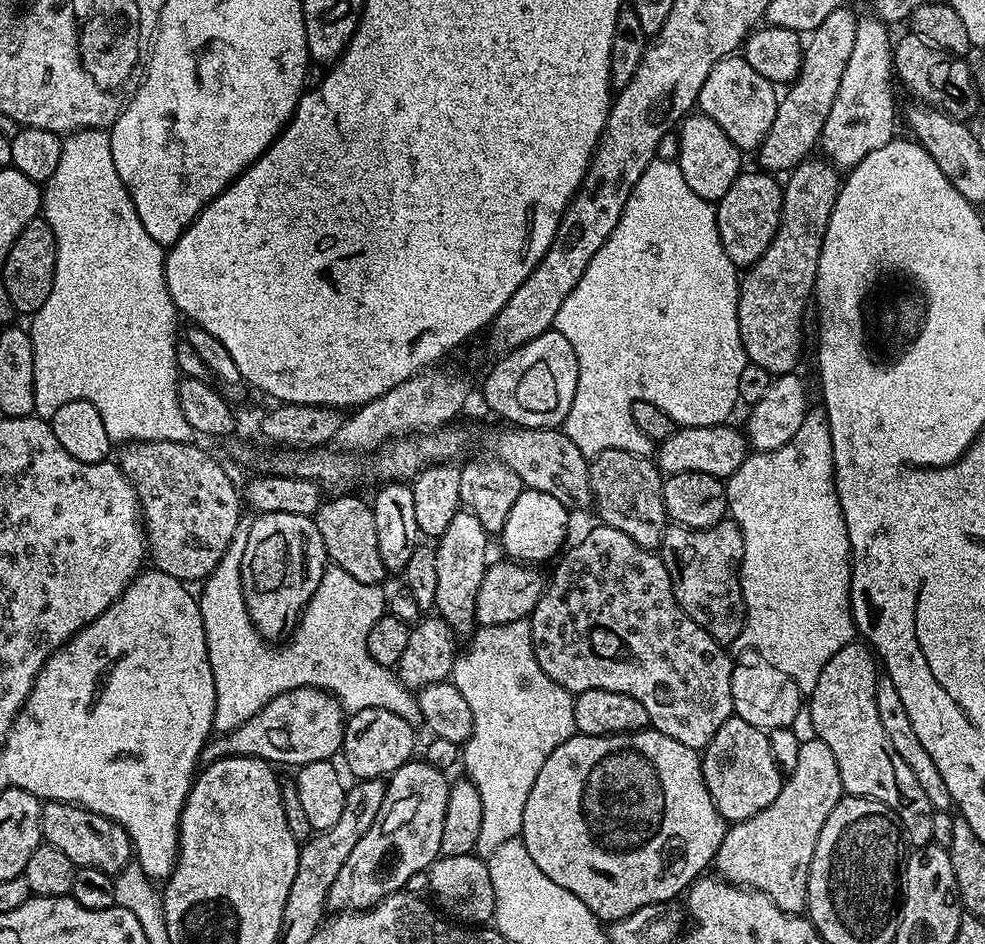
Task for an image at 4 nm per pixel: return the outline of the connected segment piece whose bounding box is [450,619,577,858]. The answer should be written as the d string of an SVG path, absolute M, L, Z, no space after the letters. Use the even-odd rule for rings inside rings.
M527 619L515 620L514 622L506 622L505 624L495 624L494 626L480 626L471 633L472 641L468 644L468 649L463 649L462 655L458 660L458 670L453 671L450 680L455 684L457 690L462 694L462 698L466 698L466 706L470 706L470 714L472 715L472 736L465 744L462 745L462 768L466 771L467 779L471 780L472 785L478 790L478 794L482 798L482 830L478 830L478 842L475 851L481 857L486 858L494 850L498 850L498 846L502 846L502 842L517 839L522 833L522 814L526 810L526 798L530 798L530 790L534 790L534 778L538 778L539 772L542 770L546 758L550 758L550 754L554 754L554 750L558 750L558 746L562 746L562 742L566 742L572 736L577 735L574 726L574 696L562 686L558 686L558 682L554 682L542 670L542 666L538 666L538 658L534 654L534 642L532 641L532 625Z

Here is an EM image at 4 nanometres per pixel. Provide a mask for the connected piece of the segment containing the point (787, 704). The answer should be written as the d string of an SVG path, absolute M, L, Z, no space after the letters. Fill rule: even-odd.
M745 649L742 654L731 672L731 696L735 715L755 728L767 732L774 732L780 728L791 729L795 715L804 706L804 698L797 683L774 666L770 666L752 649Z

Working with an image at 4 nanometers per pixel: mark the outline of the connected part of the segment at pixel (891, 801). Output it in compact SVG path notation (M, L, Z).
M864 642L847 644L826 662L826 666L822 666L818 686L814 686L806 707L814 718L816 739L826 742L826 746L834 750L834 762L838 762L838 774L845 793L871 796L890 806L900 820L907 843L912 848L921 848L932 843L934 809L930 798L926 798L926 790L918 786L914 770L902 762L898 750L894 750L894 742L890 742L890 734L886 734L878 719L877 679L878 660L871 647Z

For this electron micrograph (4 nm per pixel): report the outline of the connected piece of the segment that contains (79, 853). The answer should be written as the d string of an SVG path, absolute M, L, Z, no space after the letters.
M57 800L45 803L40 809L40 835L81 868L97 868L115 874L128 867L134 856L132 840L126 829L118 822L77 804L63 804Z

